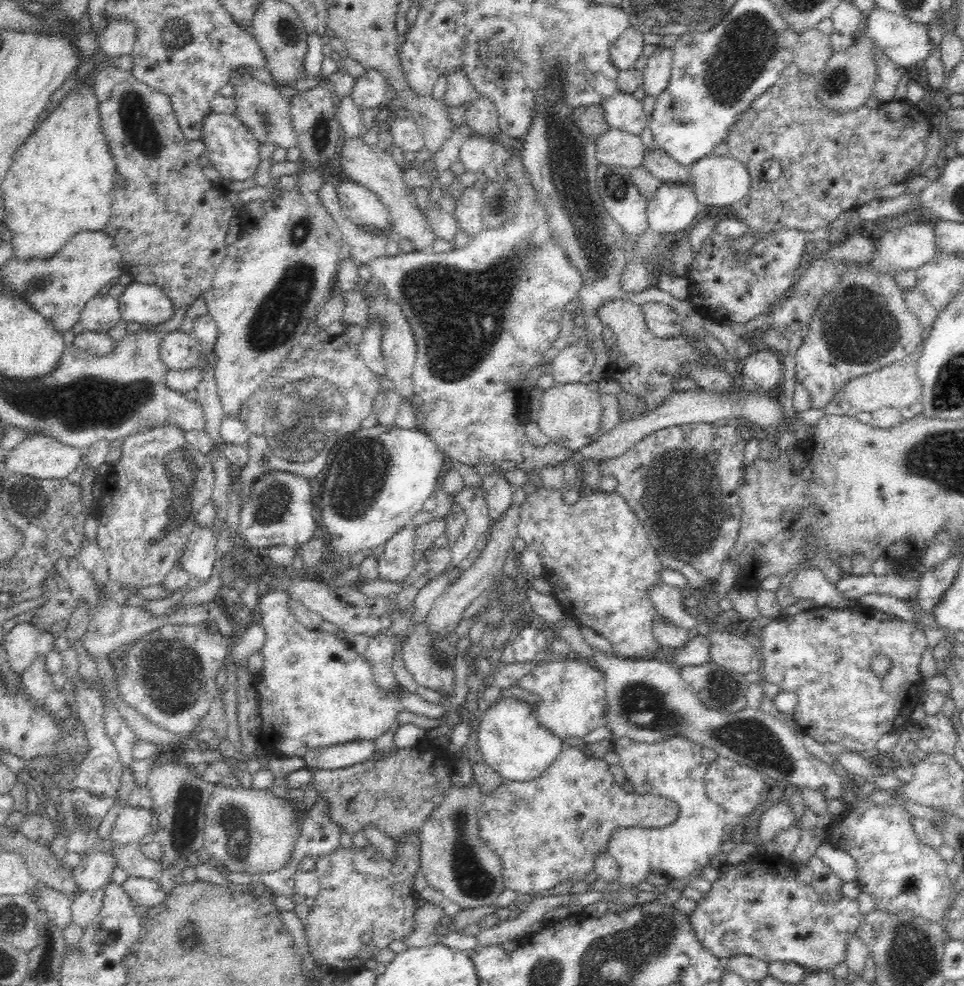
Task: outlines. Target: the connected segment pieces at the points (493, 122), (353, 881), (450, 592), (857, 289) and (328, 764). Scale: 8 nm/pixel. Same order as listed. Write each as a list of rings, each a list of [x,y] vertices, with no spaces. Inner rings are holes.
[[[478,93],[472,106],[465,112],[468,126],[473,133],[496,136],[499,128],[499,116],[495,104],[487,96]]]
[[[406,835],[397,842],[398,857],[395,862],[382,858],[376,848],[368,844],[361,849],[336,849],[330,854],[315,857],[316,875],[320,883],[314,906],[303,920],[306,929],[309,951],[317,965],[326,964],[336,970],[352,970],[362,966],[365,960],[374,959],[374,955],[386,948],[393,940],[403,940],[413,932],[414,912],[421,901],[413,891],[414,874],[420,868],[419,835]],[[368,935],[369,942],[363,942],[362,936]]]
[[[510,504],[500,518],[491,520],[488,540],[485,547],[479,551],[474,563],[458,579],[455,579],[453,583],[451,582],[433,602],[430,612],[425,619],[428,630],[432,634],[438,634],[438,637],[446,638],[450,632],[454,632],[458,623],[463,619],[462,613],[464,610],[472,604],[475,598],[483,594],[482,592],[489,589],[498,576],[500,576],[508,556],[508,550],[512,549],[512,541],[517,537],[520,509],[520,504]]]
[[[864,265],[863,269],[850,267],[832,292],[820,302],[803,335],[802,344],[797,348],[795,377],[808,390],[811,408],[822,409],[826,406],[850,378],[870,374],[903,359],[921,344],[920,334],[923,328],[908,309],[903,289],[897,285],[892,275],[876,273],[868,265]]]
[[[354,740],[329,747],[318,747],[304,756],[305,766],[316,769],[336,770],[362,762],[373,756],[374,740]]]

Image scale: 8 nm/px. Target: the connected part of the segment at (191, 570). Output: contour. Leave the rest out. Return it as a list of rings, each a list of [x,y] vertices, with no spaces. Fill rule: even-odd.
[[[196,525],[189,534],[184,548],[178,552],[174,566],[186,571],[191,577],[198,576],[200,580],[208,581],[212,574],[212,564],[218,554],[216,537],[208,527],[200,528]]]

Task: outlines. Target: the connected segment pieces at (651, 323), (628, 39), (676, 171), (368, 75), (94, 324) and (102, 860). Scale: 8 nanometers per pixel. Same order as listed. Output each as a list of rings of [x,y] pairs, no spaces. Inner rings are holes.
[[[648,302],[642,308],[648,330],[654,336],[667,339],[684,335],[683,318],[670,306]]]
[[[629,26],[610,45],[608,59],[618,72],[631,69],[642,54],[642,46],[644,46],[642,35],[643,32]]]
[[[656,146],[645,149],[642,167],[663,184],[689,184],[691,180],[688,168],[670,159]]]
[[[375,68],[367,69],[363,76],[356,78],[351,92],[354,104],[364,108],[382,108],[385,102],[386,83],[383,74]]]
[[[112,296],[93,297],[80,312],[79,322],[84,331],[107,332],[121,320],[119,303]]]
[[[90,851],[84,854],[83,859],[73,868],[72,876],[76,881],[76,887],[78,887],[78,890],[73,894],[103,888],[110,881],[110,872],[116,865],[117,862],[114,859],[114,855],[110,855],[108,852]]]

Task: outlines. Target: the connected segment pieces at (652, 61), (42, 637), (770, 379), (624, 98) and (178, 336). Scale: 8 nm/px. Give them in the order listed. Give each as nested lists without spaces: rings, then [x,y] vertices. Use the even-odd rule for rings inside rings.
[[[660,35],[660,41],[656,49],[648,57],[645,69],[643,70],[643,88],[645,94],[656,97],[660,90],[668,86],[668,80],[672,74],[673,50],[664,45]]]
[[[30,622],[14,626],[3,639],[10,669],[20,677],[36,660],[48,657],[55,644],[52,632],[40,632]]]
[[[758,346],[744,360],[741,376],[746,375],[766,391],[776,390],[783,378],[783,361],[768,347]]]
[[[616,92],[601,103],[609,128],[639,135],[649,126],[642,102],[633,95]]]
[[[180,329],[166,332],[160,342],[158,354],[169,370],[184,371],[196,366],[201,358],[202,348],[192,332]]]

